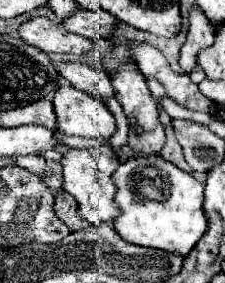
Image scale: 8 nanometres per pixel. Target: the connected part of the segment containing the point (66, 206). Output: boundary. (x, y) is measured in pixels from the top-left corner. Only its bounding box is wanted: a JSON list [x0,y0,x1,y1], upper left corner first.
[55,190,89,230]

